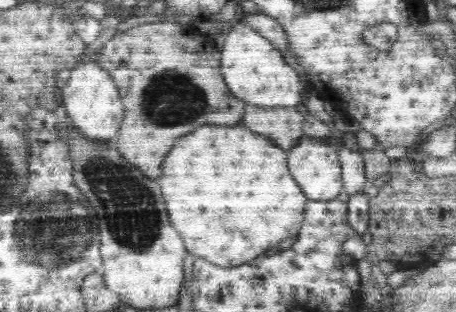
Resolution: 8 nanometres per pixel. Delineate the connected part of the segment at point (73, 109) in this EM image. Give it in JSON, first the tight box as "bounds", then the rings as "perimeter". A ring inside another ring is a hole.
{"bounds":[59,60,124,141],"perimeter":[[[80,60],[70,69],[70,78],[59,91],[67,115],[78,132],[90,140],[115,141],[124,118],[124,105],[114,80],[97,61]]]}

